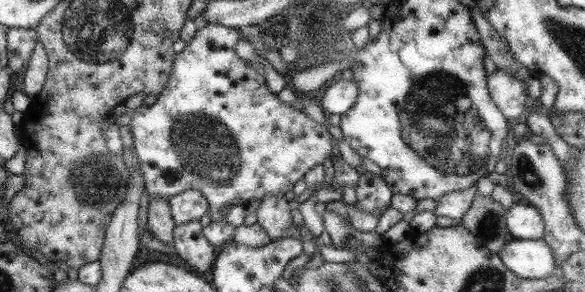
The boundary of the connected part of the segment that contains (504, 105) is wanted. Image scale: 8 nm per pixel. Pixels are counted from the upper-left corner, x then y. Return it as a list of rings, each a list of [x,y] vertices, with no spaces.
[[[495,69],[486,78],[491,101],[498,106],[502,115],[509,120],[518,118],[522,120],[527,112],[527,103],[530,102],[525,85],[512,77],[510,73],[501,69]]]

